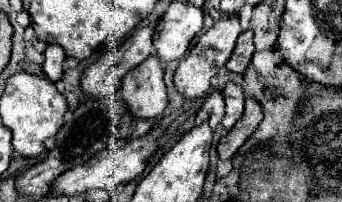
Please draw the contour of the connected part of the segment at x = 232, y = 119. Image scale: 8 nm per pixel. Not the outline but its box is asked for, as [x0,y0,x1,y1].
[221,83,245,129]

